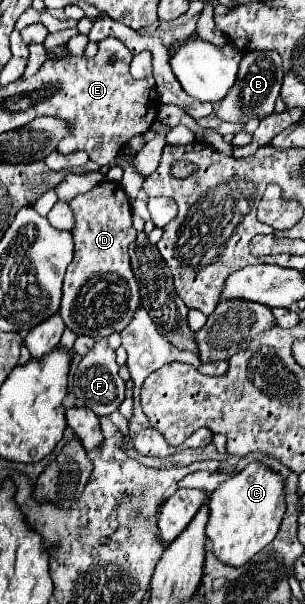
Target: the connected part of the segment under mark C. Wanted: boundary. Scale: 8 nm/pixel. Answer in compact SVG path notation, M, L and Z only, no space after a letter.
M254 461L244 471L224 481L210 495L210 517L206 525L206 537L212 541L212 553L218 561L230 567L240 567L276 537L278 527L282 523L282 515L286 511L282 489L282 477Z

